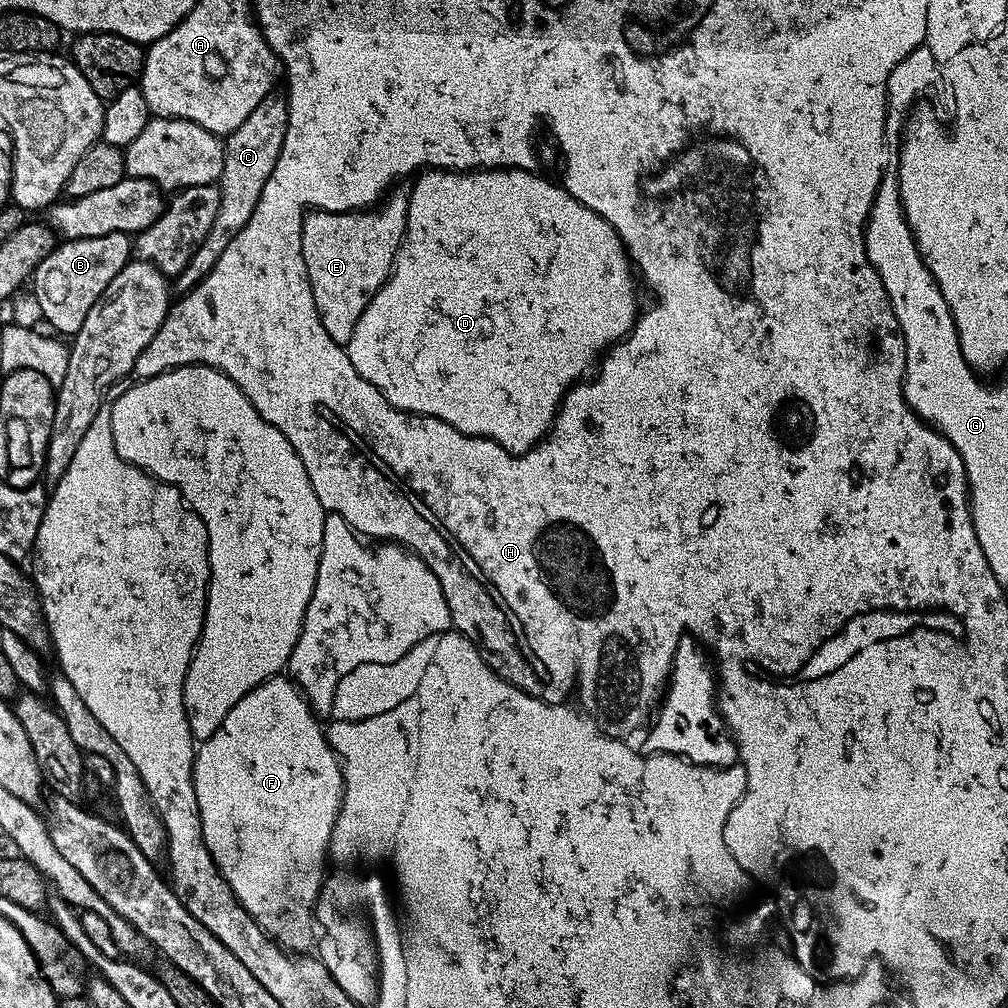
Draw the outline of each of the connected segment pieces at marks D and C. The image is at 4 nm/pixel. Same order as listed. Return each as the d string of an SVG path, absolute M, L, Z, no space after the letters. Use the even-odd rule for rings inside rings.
M485 168L474 172L421 171L415 177L415 180L417 179L416 185L410 188L408 192L408 217L406 218L405 234L401 240L400 248L397 250L396 257L393 258L392 271L388 276L388 280L370 298L369 304L362 310L361 317L358 318L357 325L354 326L354 332L351 334L350 340L346 345L346 351L350 362L354 366L354 370L358 370L358 374L362 374L362 378L366 378L366 382L370 382L370 386L377 388L386 398L386 402L390 402L390 406L394 406L403 412L410 412L413 416L433 416L450 426L454 426L454 430L458 430L462 434L481 436L487 440L493 440L494 442L498 442L498 446L502 446L508 452L517 454L528 452L534 445L539 444L547 436L549 428L552 427L552 421L555 420L557 412L560 411L560 403L564 401L564 396L568 393L568 389L573 384L583 381L586 376L584 371L592 363L593 367L612 345L623 340L632 331L633 326L636 324L636 317L642 308L642 305L636 301L637 273L634 271L634 265L628 255L628 250L624 247L622 238L614 230L614 226L610 226L610 222L606 222L606 218L594 214L594 210L590 210L590 206L582 206L582 202L578 202L564 187L559 186L557 183L556 185L551 184L546 177L535 176L536 174L535 171L523 168Z
M269 94L260 104L250 110L250 116L224 140L224 161L222 174L218 181L220 201L218 212L214 214L214 224L202 238L202 242L194 250L188 260L187 268L175 277L174 284L180 290L196 287L210 270L222 258L222 250L230 246L230 242L250 222L250 214L254 214L254 206L258 206L258 198L262 198L262 186L266 186L266 178L270 178L270 170L274 170L274 162L278 162L278 154L282 150L282 142L286 134L288 121L288 105L276 94Z

